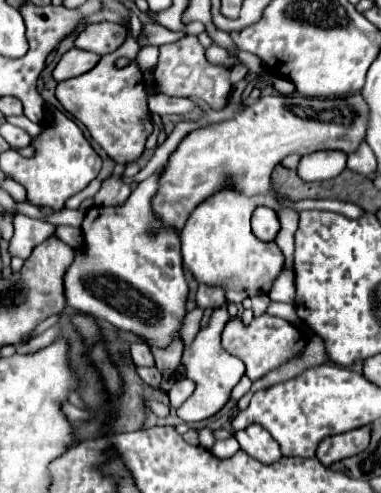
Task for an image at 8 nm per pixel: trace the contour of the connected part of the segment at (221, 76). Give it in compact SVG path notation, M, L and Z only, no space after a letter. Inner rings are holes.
M177 40L173 44L161 46L155 78L161 78L161 92L163 94L199 96L213 110L221 110L229 102L229 94L231 94L229 70L223 68L223 66L219 66L219 64L211 64L205 58L205 50L199 44L199 40ZM169 64L173 64L173 66L169 66Z

